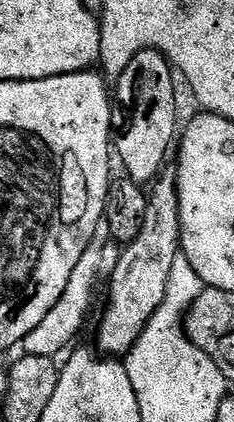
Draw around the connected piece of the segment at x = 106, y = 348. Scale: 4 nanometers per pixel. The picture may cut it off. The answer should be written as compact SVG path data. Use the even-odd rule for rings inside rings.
M162 173L152 183L151 189L147 194L149 203L147 216L143 216L143 228L139 228L139 236L122 249L112 274L107 278L109 303L97 330L95 346L102 355L114 360L129 355L151 316L155 316L155 308L163 304L171 268L181 254L181 213L176 173Z

